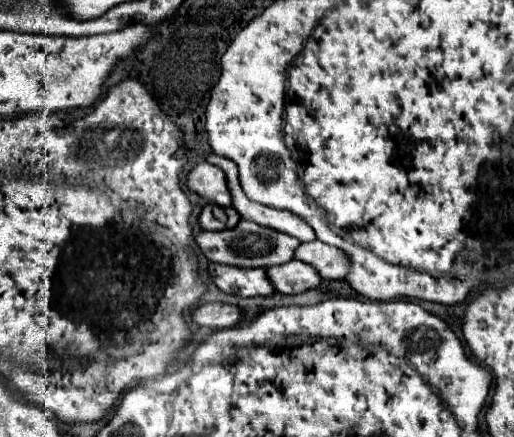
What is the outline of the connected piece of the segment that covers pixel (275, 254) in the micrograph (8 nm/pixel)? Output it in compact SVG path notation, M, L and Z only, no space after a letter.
M242 220L232 230L198 234L196 236L196 246L210 262L240 266L240 268L258 268L258 266L268 268L268 266L290 262L294 258L296 248L300 246L300 242L296 238L288 236L288 234L280 234L278 230L268 230L268 226L256 226L254 222Z

